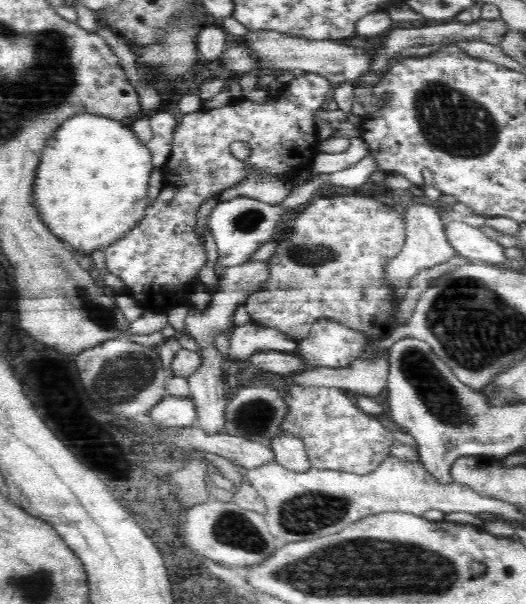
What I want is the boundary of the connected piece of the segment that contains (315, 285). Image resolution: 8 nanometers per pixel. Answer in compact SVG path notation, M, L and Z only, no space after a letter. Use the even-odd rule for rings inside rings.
M315 195L295 218L291 232L278 240L270 259L268 280L246 299L244 307L249 322L274 327L294 340L302 340L316 320L332 318L353 331L360 331L369 341L387 339L397 327L394 314L399 301L394 296L395 291L386 284L384 266L399 254L405 238L405 215L396 211L396 207L367 195Z

